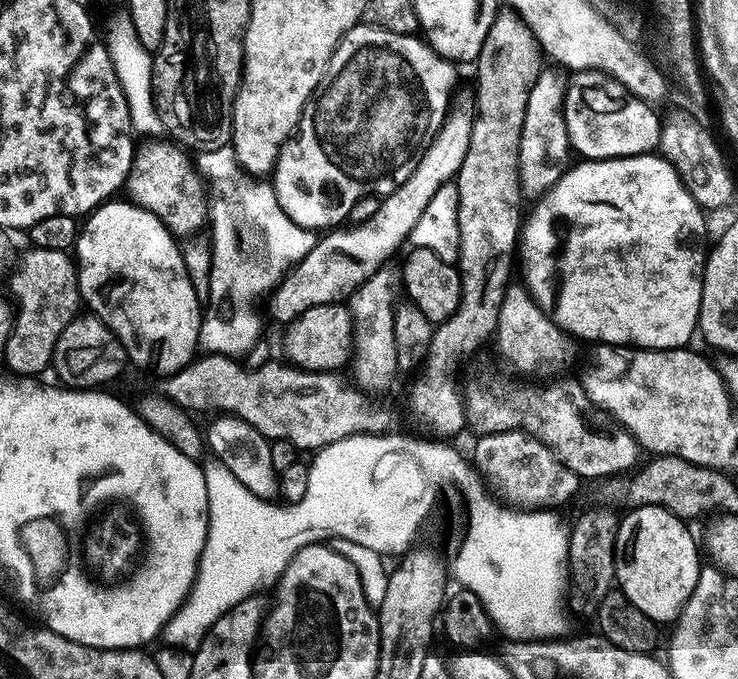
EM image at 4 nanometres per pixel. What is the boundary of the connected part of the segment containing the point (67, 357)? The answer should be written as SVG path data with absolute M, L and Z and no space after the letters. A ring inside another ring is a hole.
M91 314L77 315L69 322L66 330L58 338L52 355L51 371L61 385L73 390L94 390L108 383L123 370L126 365L124 347L117 336L104 325L97 316ZM85 315L85 316L84 316Z

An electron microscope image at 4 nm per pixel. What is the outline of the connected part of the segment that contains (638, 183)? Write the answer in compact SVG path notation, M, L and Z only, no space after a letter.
M645 154L642 156L621 156L611 160L590 160L585 159L584 164L577 168L569 167L560 181L548 189L543 196L535 201L532 213L527 213L522 224L522 235L518 240L518 257L524 263L524 280L528 292L533 300L541 308L551 309L552 287L556 284L556 312L554 319L556 327L565 333L573 332L576 336L581 336L584 340L610 344L613 346L635 346L638 348L682 348L689 342L692 331L696 328L696 319L700 316L702 305L702 286L705 284L704 273L702 271L702 252L696 249L695 232L700 232L704 228L704 216L695 198L688 193L684 183L680 181L680 176L675 172L659 154Z

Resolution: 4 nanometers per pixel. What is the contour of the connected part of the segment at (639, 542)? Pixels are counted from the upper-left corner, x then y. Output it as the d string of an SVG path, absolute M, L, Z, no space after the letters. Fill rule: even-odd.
M642 504L629 512L632 513L624 521L621 519L616 529L615 583L653 622L672 620L683 610L700 580L697 537L695 540L688 533L685 521L665 508Z

